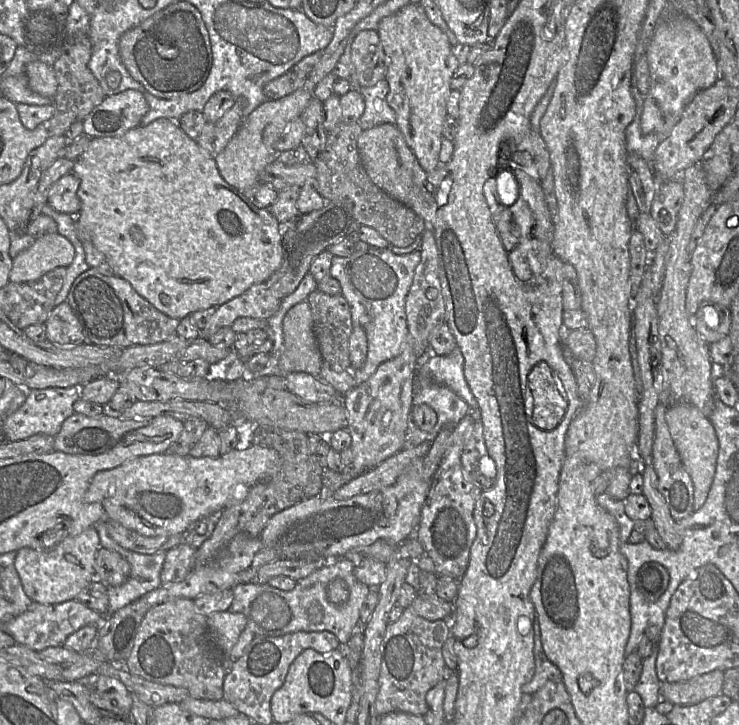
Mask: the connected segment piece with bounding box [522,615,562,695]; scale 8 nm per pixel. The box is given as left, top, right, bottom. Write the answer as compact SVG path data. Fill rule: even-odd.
M536 615L534 627L534 661L535 673L532 680L522 686L522 692L533 694L548 681L562 681L562 673L545 655L541 643L540 624Z

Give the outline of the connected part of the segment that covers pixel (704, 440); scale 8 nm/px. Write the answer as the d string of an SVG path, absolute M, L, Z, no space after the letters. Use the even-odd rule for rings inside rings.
M688 404L667 407L665 421L681 461L691 477L694 487L693 507L696 512L704 505L715 475L719 449L715 429L699 409Z

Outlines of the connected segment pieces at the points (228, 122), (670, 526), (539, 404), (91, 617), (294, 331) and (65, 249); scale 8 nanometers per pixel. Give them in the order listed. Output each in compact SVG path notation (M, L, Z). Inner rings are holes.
M235 99L233 106L216 122L209 122L202 112L189 111L177 121L181 130L212 156L220 153L244 120L243 99Z
M646 464L642 477L644 482L643 495L650 504L653 521L666 548L676 551L683 542L680 525L672 518L664 497L658 489L658 477L652 464Z
M546 362L529 372L528 388L533 397L534 424L542 430L554 430L566 412L567 400L560 380Z
M76 600L43 605L32 601L22 614L8 620L1 629L10 635L17 645L40 652L47 648L62 647L73 633L85 626L99 627L106 615L97 613Z
M307 300L294 305L282 322L283 351L278 363L278 373L293 372L319 376L323 362L313 327L313 316Z
M59 233L45 234L13 258L9 281L25 283L38 280L57 267L67 268L74 257L74 247L66 237Z

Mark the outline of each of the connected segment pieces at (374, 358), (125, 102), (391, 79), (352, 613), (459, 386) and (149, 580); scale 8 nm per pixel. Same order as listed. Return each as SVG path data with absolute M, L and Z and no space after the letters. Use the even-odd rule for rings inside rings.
M356 241L356 248L349 256L333 256L330 275L341 285L341 293L350 306L352 325L362 327L367 337L366 361L361 368L351 370L357 385L374 374L380 364L400 355L407 345L412 345L405 303L421 252L419 247L408 254L398 255L389 247L379 248L362 241Z
M137 90L106 96L83 120L84 135L90 138L121 136L137 127L148 110L146 99Z
M409 4L394 14L384 17L379 22L377 33L386 57L387 73L385 79L389 84L387 102L395 111L396 126L420 166L426 172L433 171L441 164L439 153L444 121L447 116L446 102L452 91L451 78L460 63L452 52L448 36L428 19L420 4Z
M340 558L324 563L322 567L314 571L309 576L297 581L294 589L283 591L270 586L267 583L259 584L249 582L239 584L233 588L233 602L228 609L230 612L241 613L247 618L245 628L250 628L255 637L279 637L285 634L294 632L331 632L337 638L340 645L345 645L352 632L359 627L360 610L365 602L366 597L372 591L372 588L358 581L354 575L356 561L350 558ZM334 579L343 579L350 591L350 597L347 603L343 606L336 607L331 604L327 598L327 587Z
M457 346L447 355L427 354L417 366L418 376L428 376L436 383L449 387L472 409L479 411L478 402L464 376L464 358Z
M106 520L97 522L94 528L98 532L101 547L119 553L131 566L130 576L126 582L119 586L107 586L109 614L114 614L162 585L160 573L166 552L140 554L123 548L108 535Z

